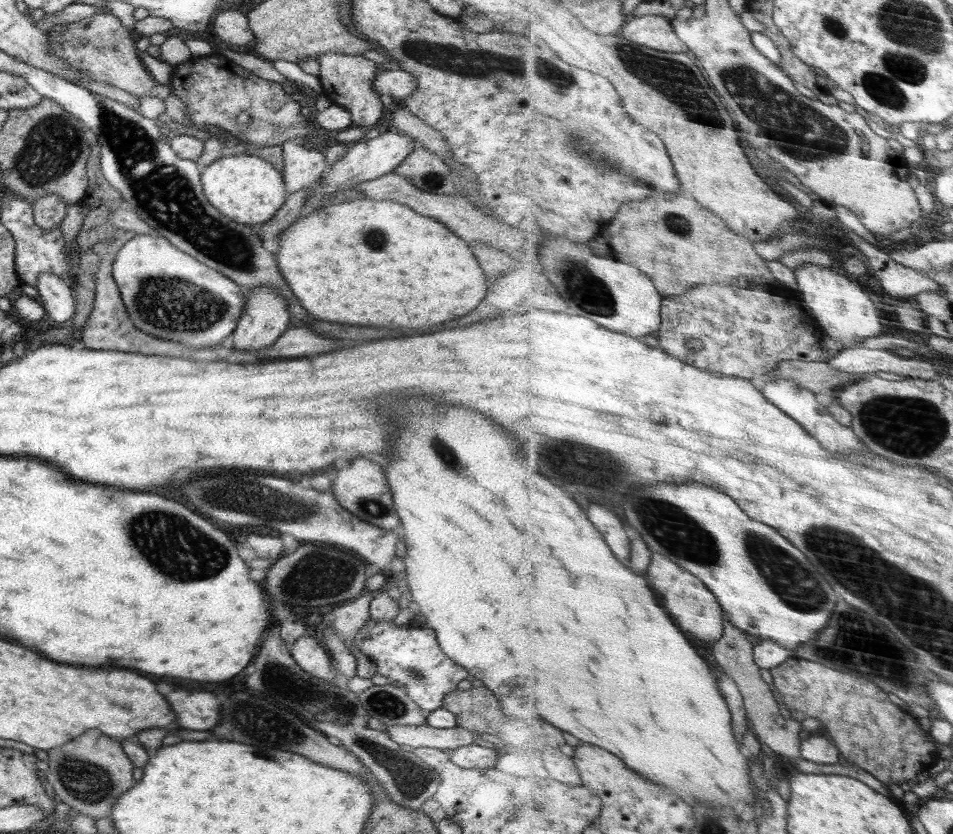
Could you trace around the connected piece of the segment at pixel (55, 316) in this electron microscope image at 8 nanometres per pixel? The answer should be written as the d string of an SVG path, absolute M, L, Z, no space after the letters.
M42 273L38 275L35 287L45 312L52 320L66 322L73 317L75 300L70 282L50 273Z

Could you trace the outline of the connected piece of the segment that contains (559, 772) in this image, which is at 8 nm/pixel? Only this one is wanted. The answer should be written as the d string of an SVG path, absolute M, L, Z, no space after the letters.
M550 748L550 750L542 750L543 760L546 768L551 772L552 778L571 784L572 786L585 786L581 770L576 761L570 756L566 756L566 750L558 750L558 748Z

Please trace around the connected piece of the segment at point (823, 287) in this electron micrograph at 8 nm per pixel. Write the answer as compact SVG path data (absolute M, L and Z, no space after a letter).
M807 262L801 268L797 268L796 274L800 295L826 335L830 335L840 343L845 343L848 349L852 349L867 339L882 334L884 324L882 324L880 310L876 302L866 294L862 284L854 282L854 279L848 275L831 270L828 266L820 266L813 262Z

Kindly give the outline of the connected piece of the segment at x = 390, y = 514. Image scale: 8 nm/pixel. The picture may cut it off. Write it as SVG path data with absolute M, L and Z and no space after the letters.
M356 458L350 462L348 468L344 466L344 470L334 470L330 474L333 482L331 492L342 508L360 520L364 520L365 523L373 524L385 531L392 531L400 537L405 533L394 506L388 479L378 464L372 464L370 460L364 460L364 458Z

